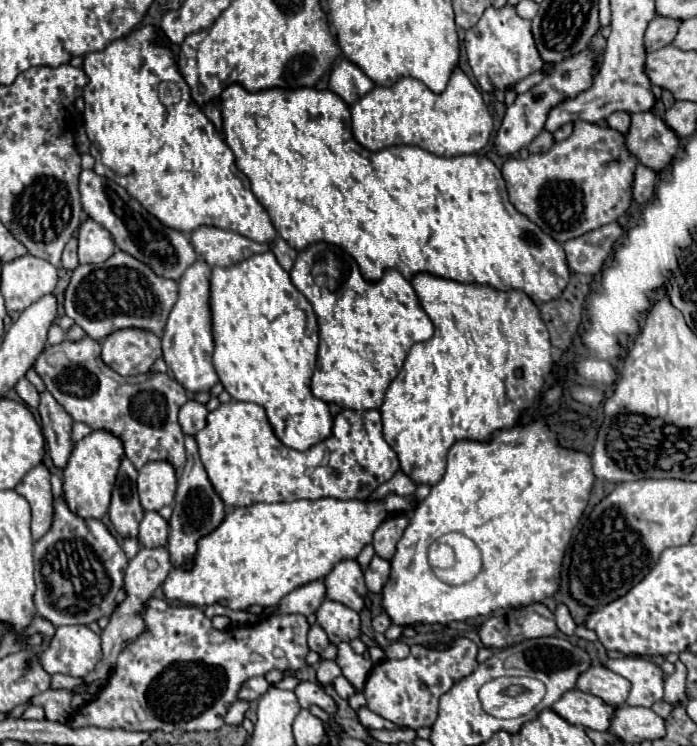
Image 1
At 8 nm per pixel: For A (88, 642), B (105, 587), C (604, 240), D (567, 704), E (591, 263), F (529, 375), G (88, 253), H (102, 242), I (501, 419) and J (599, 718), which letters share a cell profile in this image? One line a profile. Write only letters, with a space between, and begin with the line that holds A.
A
B
C E
D J
F I
G H

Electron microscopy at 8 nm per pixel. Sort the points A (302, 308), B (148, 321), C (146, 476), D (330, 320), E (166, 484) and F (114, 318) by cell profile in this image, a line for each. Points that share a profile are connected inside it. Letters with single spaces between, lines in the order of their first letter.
A
B F
C E
D

